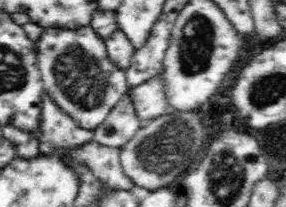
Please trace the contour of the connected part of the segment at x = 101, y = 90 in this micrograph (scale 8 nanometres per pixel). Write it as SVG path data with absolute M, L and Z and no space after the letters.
M90 25L77 30L44 28L35 43L45 93L79 126L94 131L107 119L113 106L127 95L126 70L111 61L104 40Z

